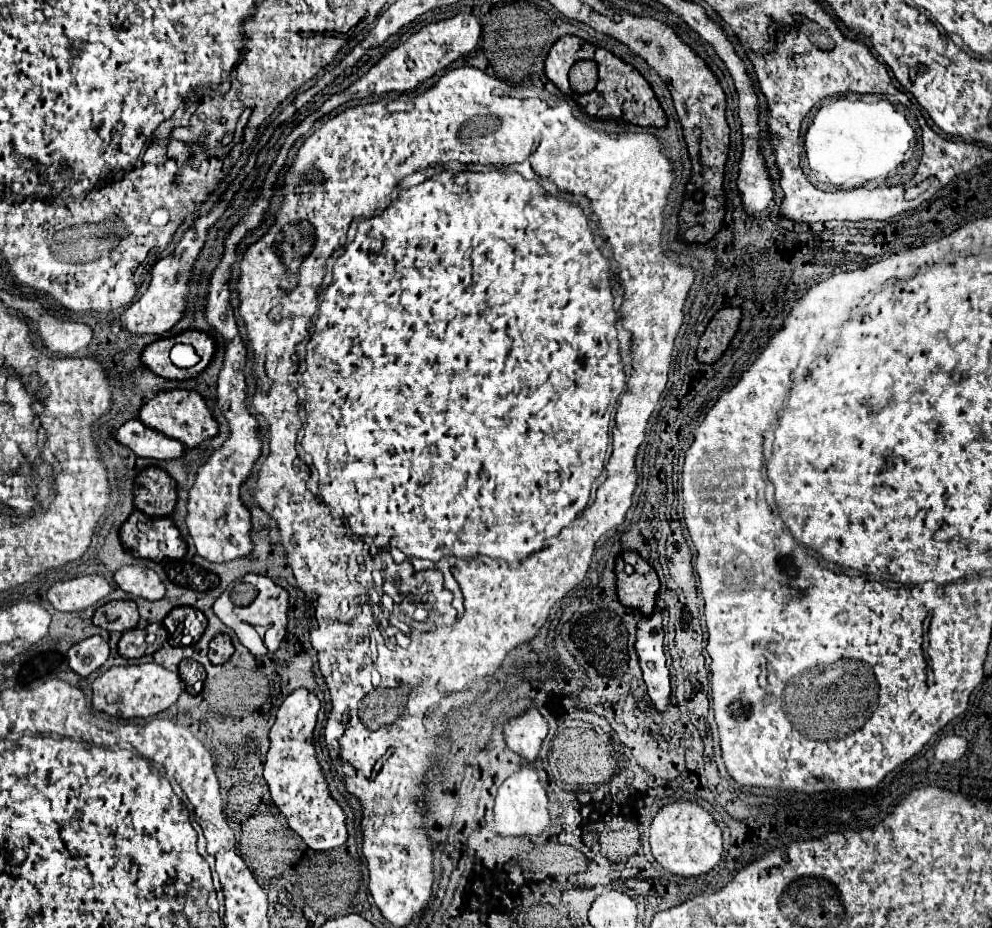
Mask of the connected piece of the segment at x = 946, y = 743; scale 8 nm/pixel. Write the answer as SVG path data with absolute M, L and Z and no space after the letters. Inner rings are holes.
M960 735L942 737L936 745L936 759L938 761L956 761L966 751L966 739Z

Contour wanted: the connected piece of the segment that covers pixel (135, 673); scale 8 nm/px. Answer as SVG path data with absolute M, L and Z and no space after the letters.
M158 663L112 667L92 683L92 707L122 719L150 717L174 705L184 689L182 679Z

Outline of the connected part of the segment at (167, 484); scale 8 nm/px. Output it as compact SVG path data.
M144 467L134 479L134 507L142 513L168 517L176 505L176 483L160 467Z

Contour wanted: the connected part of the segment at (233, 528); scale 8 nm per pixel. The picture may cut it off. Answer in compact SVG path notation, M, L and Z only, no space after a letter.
M224 243L224 255L220 265L213 271L210 279L210 289L204 305L204 317L208 325L218 331L218 335L226 343L224 351L224 365L218 373L218 387L216 387L216 401L218 407L222 409L228 425L230 425L230 435L222 443L220 449L216 449L196 471L194 485L188 491L188 515L186 515L186 525L190 531L190 537L196 545L196 551L200 557L214 561L214 563L226 563L232 561L240 555L248 555L252 551L252 541L250 541L250 513L240 501L240 485L252 471L258 455L260 455L260 437L256 433L258 425L256 419L248 413L246 409L246 393L244 393L244 363L246 363L246 349L238 337L238 327L234 313L228 305L228 267L234 261L236 245L226 245Z

